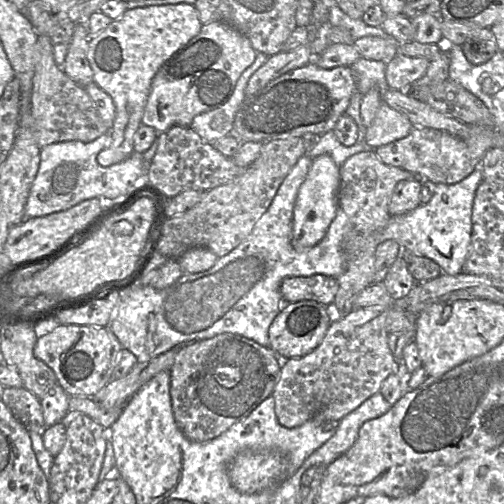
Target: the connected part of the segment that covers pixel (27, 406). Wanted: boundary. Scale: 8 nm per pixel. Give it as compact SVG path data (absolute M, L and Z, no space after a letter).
M5 387L1 399L28 431L42 433L46 428L41 400L25 387Z

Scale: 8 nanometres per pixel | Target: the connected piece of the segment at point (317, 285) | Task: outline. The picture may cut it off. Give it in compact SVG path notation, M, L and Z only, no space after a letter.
M316 274L309 277L286 277L281 283L280 293L288 303L313 300L327 306L334 302L338 288L337 278Z

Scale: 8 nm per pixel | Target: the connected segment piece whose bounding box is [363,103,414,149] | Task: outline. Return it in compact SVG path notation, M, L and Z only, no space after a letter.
M382 103L369 127L364 143L372 149L406 137L413 128L411 121L401 112Z

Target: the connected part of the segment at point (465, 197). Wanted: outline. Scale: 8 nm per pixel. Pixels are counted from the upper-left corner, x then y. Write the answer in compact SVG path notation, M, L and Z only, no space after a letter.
M478 167L458 183L436 184L434 195L428 203L405 214L391 216L384 228L367 236L367 242L378 246L387 240L395 240L402 251L410 251L435 261L442 273L462 273L471 242L474 198L482 180L483 174Z

